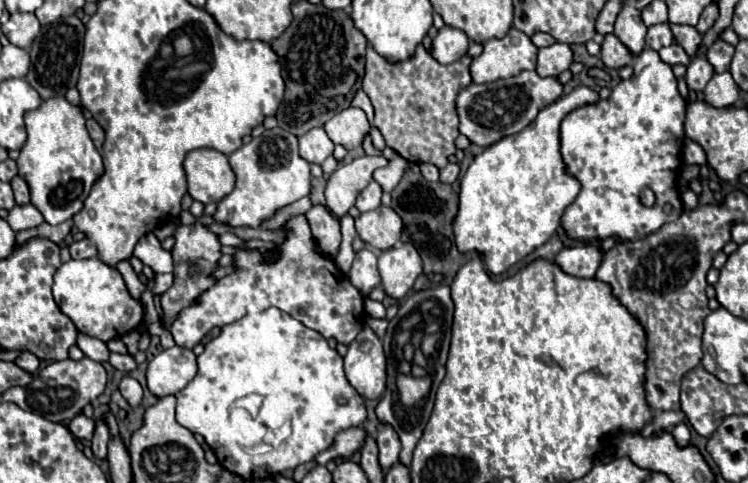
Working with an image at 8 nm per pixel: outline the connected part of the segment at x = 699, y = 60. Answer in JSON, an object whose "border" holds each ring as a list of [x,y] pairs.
{"border":[[[699,54],[699,56],[695,56],[695,58],[689,62],[685,80],[687,80],[687,86],[689,86],[691,90],[701,92],[701,90],[707,86],[707,82],[711,80],[713,74],[715,74],[715,70],[711,68],[709,60]]]}

